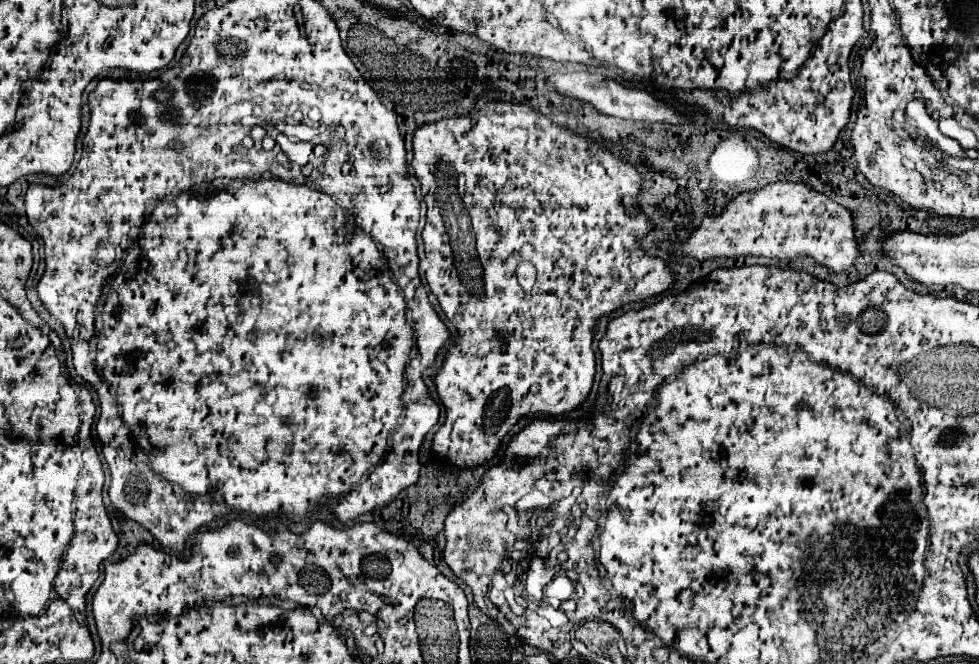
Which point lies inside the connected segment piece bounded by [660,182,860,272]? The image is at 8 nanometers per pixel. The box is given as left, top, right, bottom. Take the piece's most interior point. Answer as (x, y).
(789, 220)

